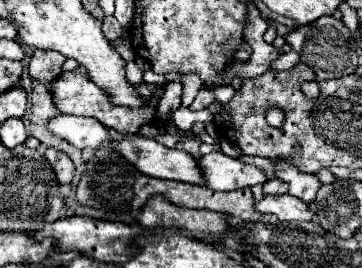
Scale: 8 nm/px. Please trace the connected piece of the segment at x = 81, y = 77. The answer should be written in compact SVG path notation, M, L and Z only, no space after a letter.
M76 67L74 71L64 71L60 73L60 79L54 79L50 83L52 87L52 101L54 101L54 107L60 111L60 113L66 113L66 115L86 115L86 117L94 117L98 119L100 123L104 123L106 127L112 127L116 129L118 133L138 133L140 125L144 123L154 123L156 121L156 109L148 105L148 99L152 95L152 89L154 85L138 85L136 91L146 99L144 107L138 107L138 109L132 109L132 107L118 107L118 105L112 105L110 99L106 97L106 93L96 87L90 79L88 79L88 73L84 67Z

